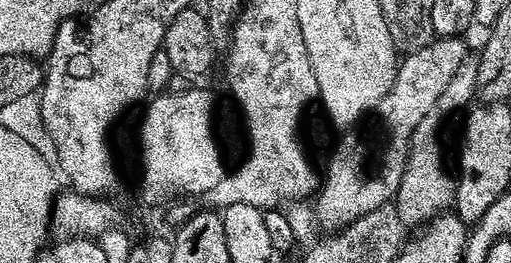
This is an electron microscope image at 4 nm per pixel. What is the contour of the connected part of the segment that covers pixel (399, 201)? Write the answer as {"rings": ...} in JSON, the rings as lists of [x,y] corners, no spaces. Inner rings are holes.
{"rings":[[[477,63],[462,64],[460,70],[456,70],[456,74],[452,76],[452,82],[448,82],[448,86],[444,86],[444,94],[440,94],[440,98],[436,98],[436,106],[432,106],[432,110],[428,110],[428,114],[424,114],[420,126],[416,126],[416,130],[412,130],[408,162],[404,166],[404,178],[400,178],[400,190],[392,201],[393,207],[398,210],[400,222],[407,229],[414,227],[417,229],[419,226],[429,224],[435,216],[442,215],[451,207],[455,181],[452,179],[451,169],[449,172],[445,162],[442,161],[442,140],[438,135],[442,132],[442,123],[453,112],[460,111],[459,113],[461,113],[471,103],[469,100],[475,99],[478,90],[476,86],[477,73]]]}

